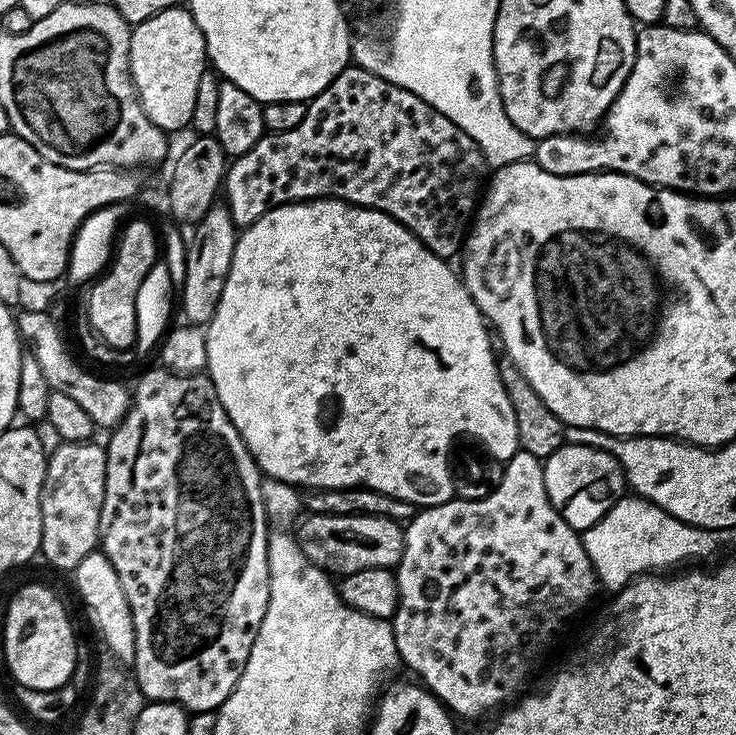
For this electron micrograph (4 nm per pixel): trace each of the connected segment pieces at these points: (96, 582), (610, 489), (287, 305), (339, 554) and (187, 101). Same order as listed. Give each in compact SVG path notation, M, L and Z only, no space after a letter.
M97 550L86 554L86 558L78 562L74 576L76 576L76 592L84 599L84 604L88 607L88 616L92 619L97 634L104 639L103 647L116 655L121 664L131 665L136 658L134 618L130 614L122 582L118 582L118 570L110 566L110 558L106 558L103 550Z
M564 443L544 461L544 481L546 482L546 494L550 498L554 510L558 510L558 514L562 514L562 518L566 518L568 525L581 534L600 521L608 513L610 506L614 506L626 495L624 467L612 457L612 453L594 446Z
M331 198L303 200L272 208L237 235L226 286L222 286L222 298L204 333L208 359L206 375L230 422L234 422L238 434L246 442L265 477L294 484L301 490L369 488L417 506L433 508L454 496L450 453L455 436L464 436L471 428L480 428L479 443L488 449L489 454L497 458L505 455L506 401L498 356L492 353L493 337L480 308L457 269L455 272L452 266L441 256L434 255L406 225L399 224L394 217L373 208Z
M308 514L300 522L300 549L306 554L306 558L310 558L329 574L340 572L341 577L346 577L358 570L395 569L402 558L404 528L399 520L384 516Z
M184 6L167 8L135 25L130 38L128 69L132 72L132 81L140 95L142 110L146 110L150 122L169 134L175 134L179 128L187 129L192 123L194 102L198 98L198 82L206 70L204 35L198 30L191 11Z

